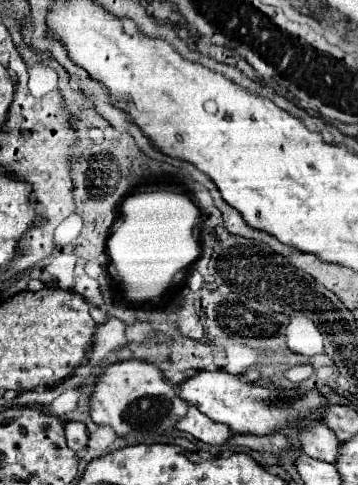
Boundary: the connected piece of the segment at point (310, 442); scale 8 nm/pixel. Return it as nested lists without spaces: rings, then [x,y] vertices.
[[[315,423],[315,425],[305,425],[299,429],[297,445],[309,457],[333,463],[333,459],[337,459],[339,439],[335,439],[333,431],[329,431],[323,423]]]

